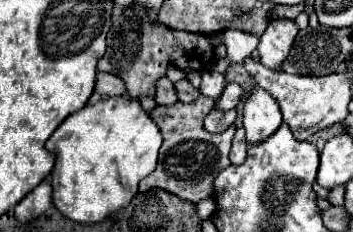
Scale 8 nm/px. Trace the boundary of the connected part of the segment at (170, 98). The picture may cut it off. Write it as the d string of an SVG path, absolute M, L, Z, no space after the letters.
M161 77L161 81L157 81L157 95L155 95L157 105L173 105L177 101L173 83L167 77Z

